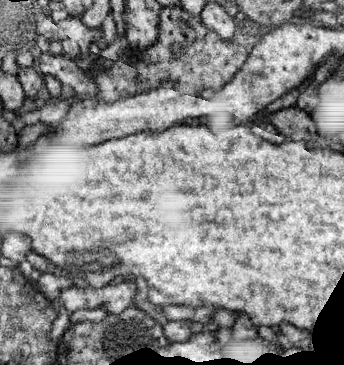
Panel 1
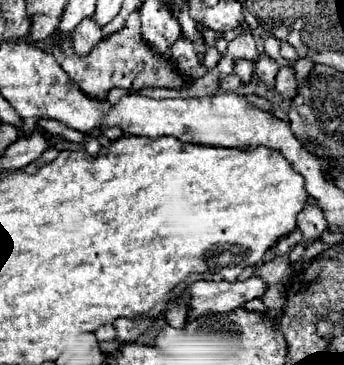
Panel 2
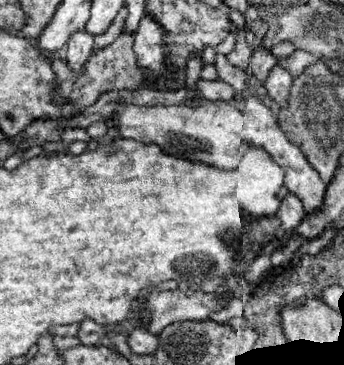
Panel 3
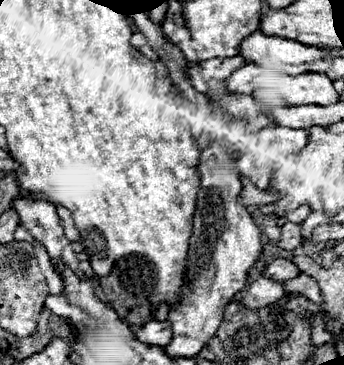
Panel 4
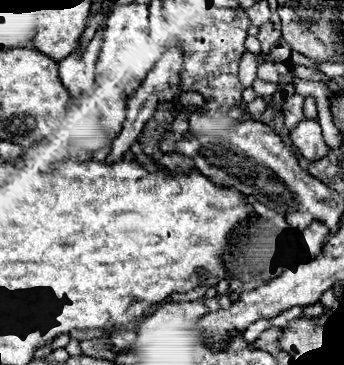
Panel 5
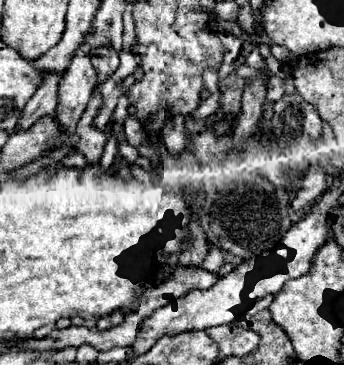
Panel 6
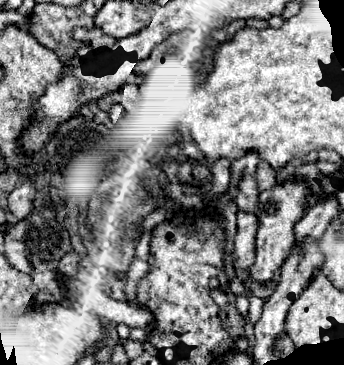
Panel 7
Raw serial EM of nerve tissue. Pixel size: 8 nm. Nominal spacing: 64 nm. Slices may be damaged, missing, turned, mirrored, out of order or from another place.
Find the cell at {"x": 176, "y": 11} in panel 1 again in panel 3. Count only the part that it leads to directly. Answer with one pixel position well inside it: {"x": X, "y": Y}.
{"x": 116, "y": 67}

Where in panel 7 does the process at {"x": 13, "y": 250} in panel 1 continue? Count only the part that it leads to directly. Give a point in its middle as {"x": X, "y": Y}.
{"x": 20, "y": 201}

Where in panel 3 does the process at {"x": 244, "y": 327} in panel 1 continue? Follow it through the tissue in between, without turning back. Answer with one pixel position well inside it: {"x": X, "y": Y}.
{"x": 49, "y": 357}

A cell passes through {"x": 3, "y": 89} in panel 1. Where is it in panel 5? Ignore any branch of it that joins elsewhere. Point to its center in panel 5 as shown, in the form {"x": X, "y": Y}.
{"x": 307, "y": 136}

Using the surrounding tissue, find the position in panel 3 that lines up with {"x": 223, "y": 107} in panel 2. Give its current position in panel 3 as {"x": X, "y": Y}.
{"x": 212, "y": 117}

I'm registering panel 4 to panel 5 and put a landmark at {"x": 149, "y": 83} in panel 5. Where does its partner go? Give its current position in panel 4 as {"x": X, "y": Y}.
{"x": 247, "y": 126}

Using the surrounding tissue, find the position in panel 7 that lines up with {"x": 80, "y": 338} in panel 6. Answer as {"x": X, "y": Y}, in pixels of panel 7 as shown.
{"x": 254, "y": 8}

